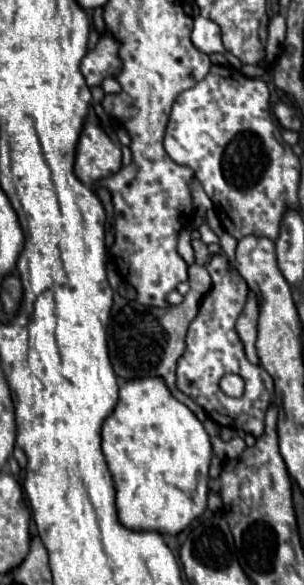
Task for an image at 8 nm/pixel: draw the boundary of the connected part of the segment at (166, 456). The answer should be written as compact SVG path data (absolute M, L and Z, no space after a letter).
M137 379L119 389L119 403L103 423L103 453L117 489L119 523L131 531L157 531L161 535L179 535L193 519L207 509L207 481L211 461L211 439L201 421L165 387L163 379Z

